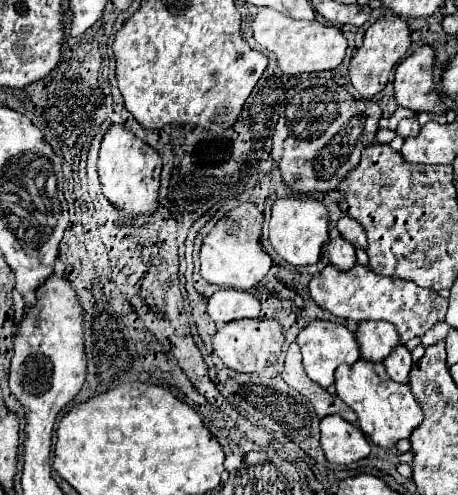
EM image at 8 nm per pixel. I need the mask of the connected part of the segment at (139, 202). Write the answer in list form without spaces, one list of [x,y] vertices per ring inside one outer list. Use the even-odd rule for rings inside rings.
[[[111,126],[99,150],[99,180],[103,196],[129,218],[153,214],[159,206],[159,178],[161,156],[155,148],[133,136],[125,126]]]

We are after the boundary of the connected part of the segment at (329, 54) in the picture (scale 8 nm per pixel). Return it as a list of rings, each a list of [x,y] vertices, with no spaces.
[[[259,8],[257,18],[251,24],[253,38],[275,54],[279,68],[285,74],[303,74],[303,72],[319,72],[319,70],[335,70],[345,58],[347,40],[343,32],[335,26],[325,26],[315,20],[291,20],[277,10]]]

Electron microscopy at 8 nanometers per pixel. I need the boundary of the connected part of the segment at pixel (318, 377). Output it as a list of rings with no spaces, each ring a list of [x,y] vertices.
[[[313,320],[307,328],[301,330],[301,334],[297,336],[297,342],[301,346],[303,366],[305,366],[307,376],[311,380],[315,380],[323,388],[329,388],[333,384],[333,372],[335,372],[335,368],[339,364],[353,366],[361,358],[361,352],[359,352],[359,344],[357,344],[355,334],[349,328],[345,328],[341,324],[335,324],[335,322]]]

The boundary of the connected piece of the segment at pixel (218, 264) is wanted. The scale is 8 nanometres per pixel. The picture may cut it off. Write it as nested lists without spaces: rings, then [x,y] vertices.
[[[241,204],[225,218],[221,218],[215,228],[207,234],[201,248],[201,276],[209,284],[217,284],[221,288],[243,288],[251,290],[257,286],[273,266],[271,256],[261,246],[261,228],[263,214],[255,204]]]

